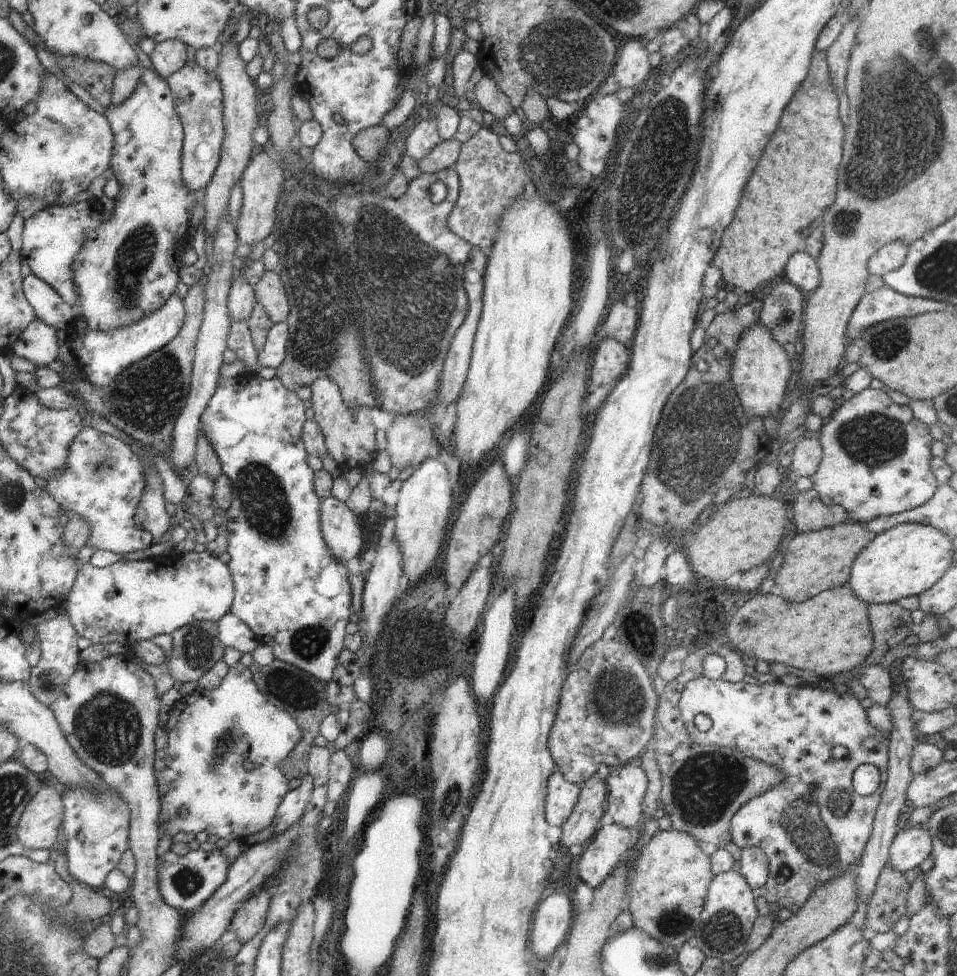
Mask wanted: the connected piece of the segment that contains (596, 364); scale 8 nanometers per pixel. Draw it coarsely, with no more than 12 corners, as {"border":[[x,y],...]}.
{"border":[[606,338],[596,346],[590,382],[614,386],[630,364],[630,348]]}

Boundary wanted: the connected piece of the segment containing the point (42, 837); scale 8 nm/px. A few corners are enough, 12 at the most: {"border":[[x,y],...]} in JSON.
{"border":[[43,784],[18,821],[17,841],[54,850],[62,789]]}

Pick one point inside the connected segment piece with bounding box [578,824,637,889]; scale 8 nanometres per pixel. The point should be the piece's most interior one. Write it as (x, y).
(610, 843)

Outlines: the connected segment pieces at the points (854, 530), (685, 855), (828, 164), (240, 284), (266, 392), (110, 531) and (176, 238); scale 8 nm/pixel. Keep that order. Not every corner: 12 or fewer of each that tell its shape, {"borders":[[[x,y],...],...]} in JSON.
{"borders":[[[855,521],[788,542],[775,584],[802,602],[849,581],[876,535]],[[657,832],[629,884],[634,927],[678,951],[714,875],[692,836]],[[814,49],[714,255],[756,292],[836,196],[844,132]],[[241,272],[226,301],[231,324],[246,322],[257,298]],[[218,379],[234,613],[328,686],[352,611],[304,401]],[[84,426],[47,480],[62,512],[89,522],[86,545],[152,545],[134,515],[142,465],[121,439]],[[146,64],[104,114],[112,217],[71,264],[111,331],[179,285],[194,193],[165,78]]]}

